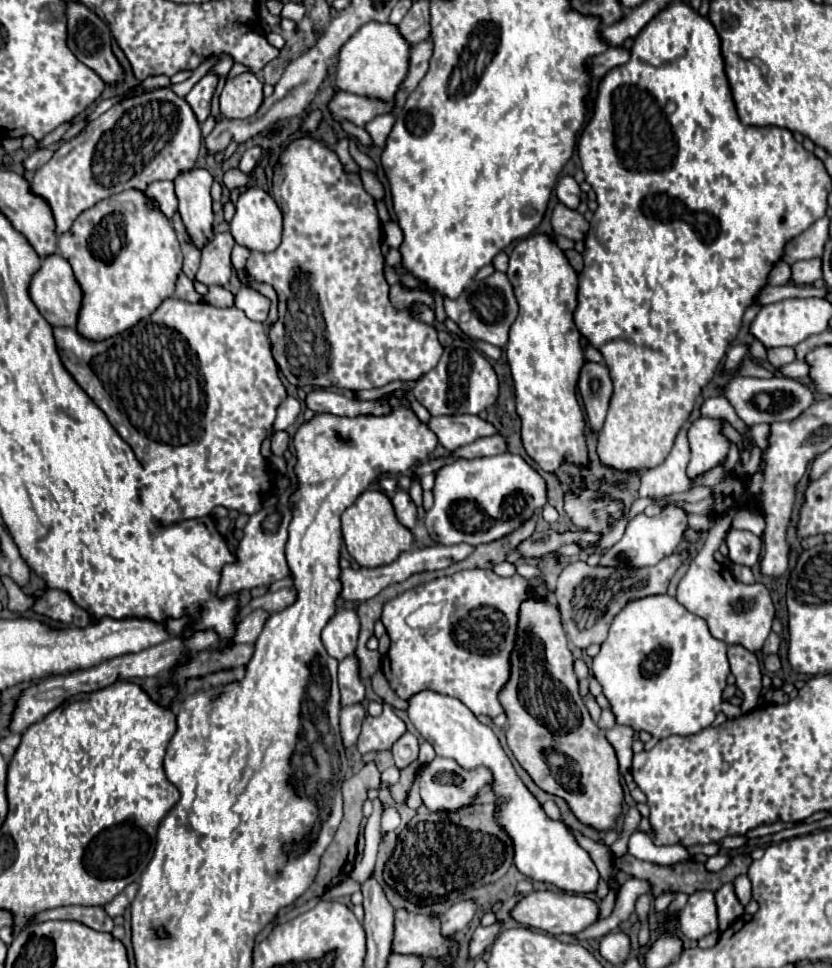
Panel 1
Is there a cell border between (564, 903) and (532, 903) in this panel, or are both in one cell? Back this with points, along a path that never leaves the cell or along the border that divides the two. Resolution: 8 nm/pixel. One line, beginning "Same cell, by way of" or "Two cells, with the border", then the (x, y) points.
Same cell, by way of (548, 903)

